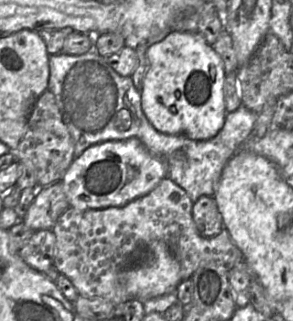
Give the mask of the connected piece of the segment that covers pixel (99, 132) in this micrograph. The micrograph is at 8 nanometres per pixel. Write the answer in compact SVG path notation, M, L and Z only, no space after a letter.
M95 48L82 55L69 55L63 52L50 55L48 90L53 93L62 120L73 140L74 158L79 157L87 148L95 144L135 137L153 156L166 163L167 178L181 187L193 203L201 196L214 196L224 166L251 136L258 117L258 114L240 105L235 111L226 113L223 127L208 140L195 141L185 136L160 133L145 117L141 107L141 93L135 88L131 76L119 75Z

